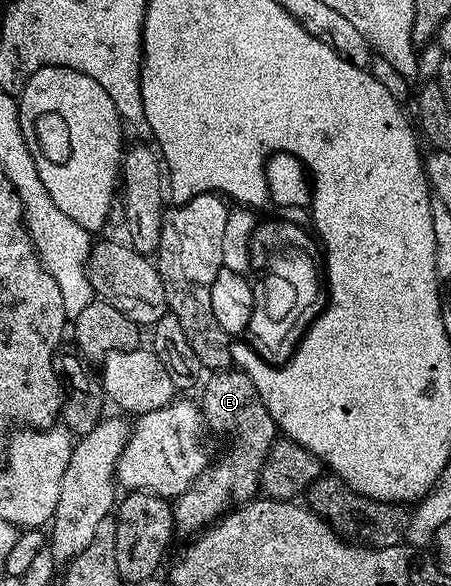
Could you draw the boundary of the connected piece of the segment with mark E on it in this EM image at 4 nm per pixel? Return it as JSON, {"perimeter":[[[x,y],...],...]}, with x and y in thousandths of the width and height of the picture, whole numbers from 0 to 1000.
{"perimeter":[[[479,631],[468,637],[461,650],[455,647],[452,671],[439,677],[443,700],[452,706],[452,722],[463,732],[479,737],[523,737],[523,753],[514,758],[514,766],[490,782],[488,787],[463,790],[448,809],[401,846],[388,848],[379,855],[381,891],[392,910],[426,908],[441,911],[455,901],[479,892],[490,881],[499,879],[517,867],[530,867],[537,860],[548,860],[572,840],[576,800],[585,797],[585,787],[603,763],[616,749],[616,732],[612,722],[590,700],[581,679],[568,671],[563,652],[530,631]]]}

